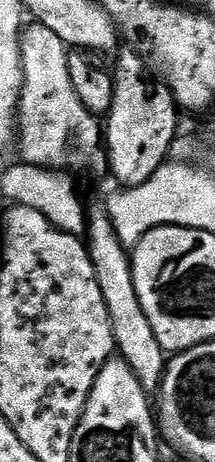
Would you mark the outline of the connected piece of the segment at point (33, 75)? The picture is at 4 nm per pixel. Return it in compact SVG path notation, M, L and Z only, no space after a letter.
M33 22L21 33L21 65L23 66L23 86L19 105L19 132L21 128L21 156L26 164L40 168L55 168L70 174L77 172L94 172L101 176L110 171L109 158L103 143L103 124L94 113L83 106L71 86L69 73L70 49L59 38L59 34L47 30L47 26Z

